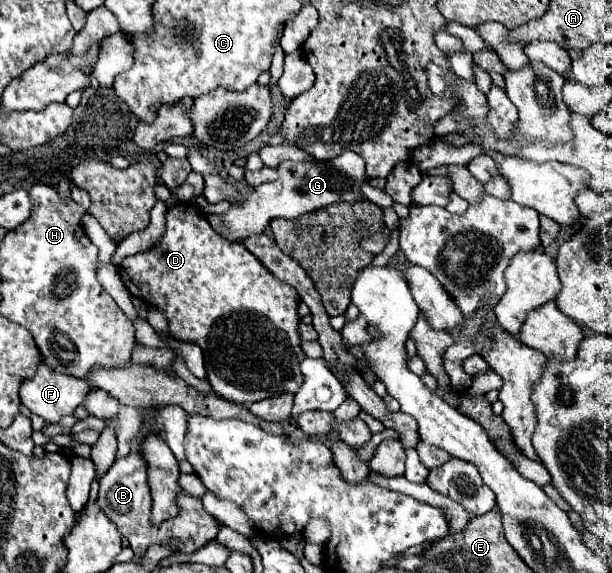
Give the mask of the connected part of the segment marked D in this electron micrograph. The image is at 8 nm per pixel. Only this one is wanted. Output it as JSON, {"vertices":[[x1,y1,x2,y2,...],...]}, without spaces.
{"vertices":[[177,204,167,210,167,230,161,242,147,252,127,256,119,264,119,276,131,296,159,308,167,316,167,328,173,338,201,346,207,380,217,396,225,396,225,400,233,400,237,404,253,404,267,396,297,392,301,384,299,364,305,358,297,330,297,290,273,278,241,242,229,242,213,232,205,214,195,204]]}

